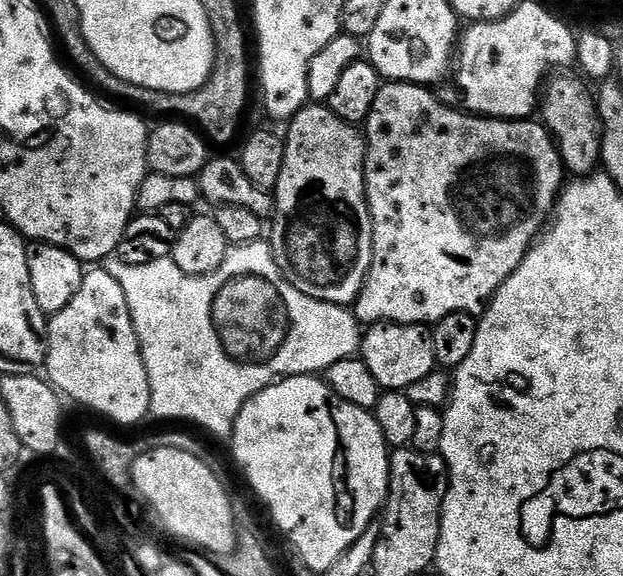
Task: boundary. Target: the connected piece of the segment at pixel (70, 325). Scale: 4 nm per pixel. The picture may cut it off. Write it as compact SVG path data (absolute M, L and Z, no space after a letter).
M91 269L84 274L77 297L61 313L50 316L45 338L45 375L56 391L123 427L148 418L149 377L139 352L129 301L125 301L125 289L106 269Z

